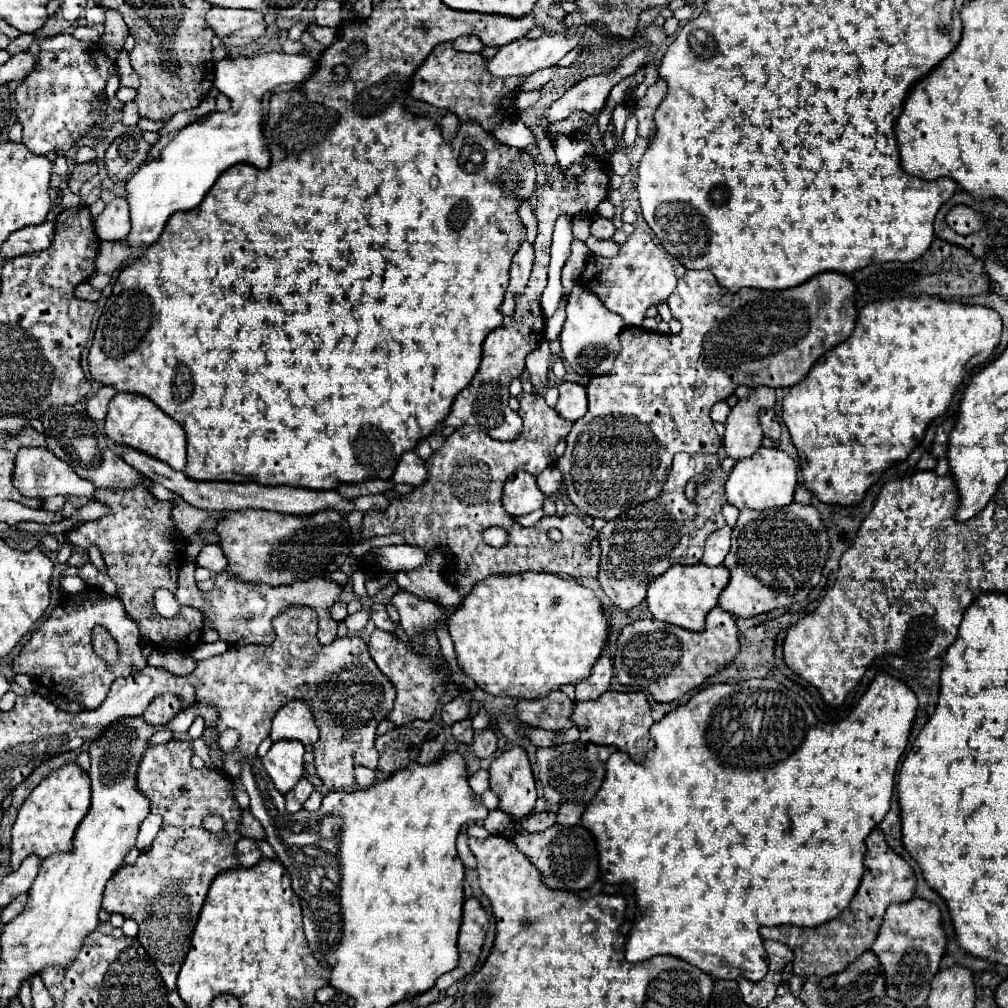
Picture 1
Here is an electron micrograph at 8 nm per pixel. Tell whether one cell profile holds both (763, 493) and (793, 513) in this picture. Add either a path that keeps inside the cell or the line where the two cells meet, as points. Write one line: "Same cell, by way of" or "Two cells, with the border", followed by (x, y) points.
Two cells, with the border (739, 511), (745, 509), (762, 511), (772, 508), (781, 508), (786, 507), (788, 504), (792, 504), (792, 502), (794, 501)

